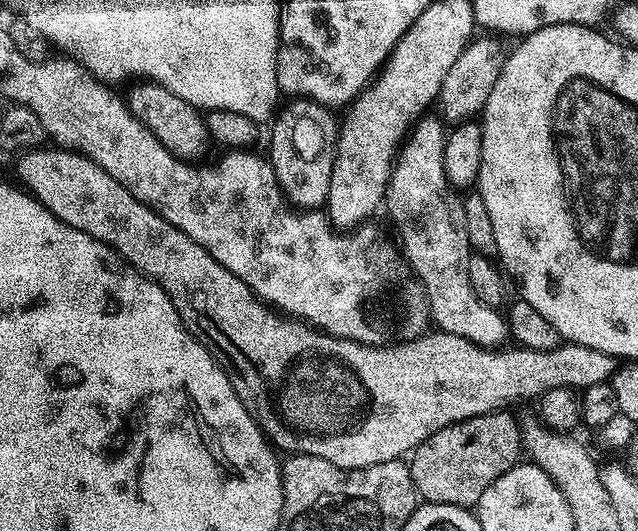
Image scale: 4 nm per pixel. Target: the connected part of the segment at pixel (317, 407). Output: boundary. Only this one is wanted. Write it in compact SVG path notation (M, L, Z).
M43 147L21 154L17 161L18 175L23 181L21 181L21 184L45 209L53 211L61 221L68 223L68 227L76 227L76 231L84 231L88 235L92 235L92 239L104 243L110 249L115 249L131 267L143 273L149 281L155 281L164 291L164 295L168 295L168 299L172 299L172 307L176 307L186 330L210 352L212 359L224 371L224 375L228 375L240 403L244 403L244 407L250 412L252 419L266 434L271 446L283 454L303 453L320 459L328 459L328 463L332 463L341 469L363 469L369 465L396 461L405 458L407 454L417 449L421 441L428 439L433 433L448 427L452 423L479 417L485 413L493 413L503 407L510 406L508 404L512 401L524 401L528 397L541 398L542 394L552 391L556 387L581 391L592 387L596 383L610 381L620 368L620 361L617 357L613 357L604 351L596 351L592 347L569 343L557 345L552 351L532 351L531 349L513 347L514 349L506 349L503 353L494 353L498 351L490 347L480 346L460 335L452 335L441 331L426 334L423 332L421 335L399 340L397 342L399 345L381 345L381 343L364 345L360 341L349 341L343 337L334 337L333 334L323 332L318 327L311 327L301 319L295 319L275 311L262 298L257 297L244 282L236 279L236 275L232 275L232 271L228 271L228 267L216 263L216 259L212 259L212 255L208 255L208 251L204 251L204 247L200 247L200 243L188 239L188 235L184 235L184 231L172 227L172 223L165 221L159 213L152 211L144 203L140 203L140 199L136 199L120 183L116 183L116 179L112 179L112 175L108 175L108 171L104 171L99 165L92 163L92 159L88 159L82 153L71 153L68 149L57 147Z

